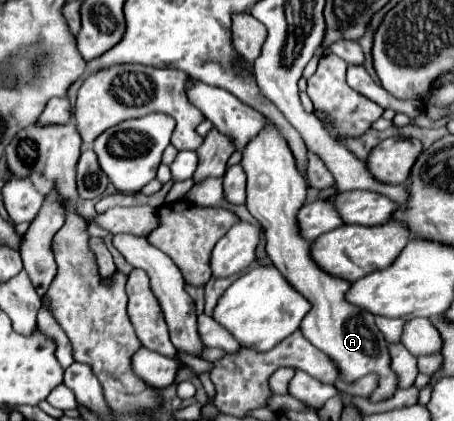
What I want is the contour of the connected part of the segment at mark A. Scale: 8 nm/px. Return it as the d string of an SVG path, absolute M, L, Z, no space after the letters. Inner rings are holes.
M268 123L266 129L262 129L260 135L248 143L248 147L242 153L240 165L248 177L246 207L252 213L252 217L258 219L266 229L266 257L282 271L286 281L312 303L310 313L302 319L300 331L314 347L324 351L336 363L336 367L340 369L340 377L344 381L352 383L368 373L376 373L380 377L380 385L372 393L370 401L382 401L392 397L398 379L390 369L388 343L376 327L374 315L366 313L366 309L350 305L344 299L346 289L350 289L352 285L350 281L330 277L330 273L322 273L322 269L318 269L318 265L310 261L312 241L306 241L298 233L296 219L298 209L306 201L308 185L306 179L300 177L294 155L286 147L284 137L272 123Z

